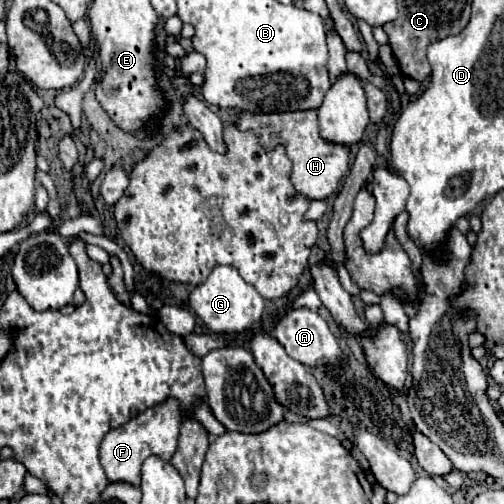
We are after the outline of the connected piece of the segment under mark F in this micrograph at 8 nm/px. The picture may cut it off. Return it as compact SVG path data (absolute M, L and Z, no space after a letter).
M168 399L156 407L140 413L126 425L112 429L100 443L100 463L102 463L102 469L108 477L108 481L132 483L134 487L138 487L140 485L140 467L142 467L144 459L148 459L148 455L160 455L160 459L170 459L174 455L180 421L182 421L182 415L180 415L178 401Z

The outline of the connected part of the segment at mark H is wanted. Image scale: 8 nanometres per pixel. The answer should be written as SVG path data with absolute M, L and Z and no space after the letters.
M242 111L236 119L240 131L252 131L256 141L264 149L282 145L288 159L292 161L292 185L304 199L328 199L332 197L344 175L350 171L350 149L332 145L318 135L318 117L316 111L292 111L292 113L248 113Z

